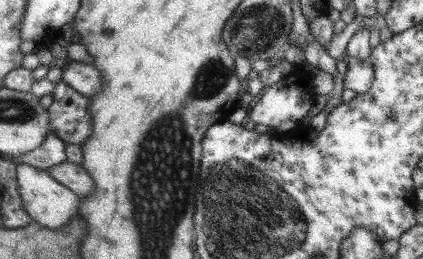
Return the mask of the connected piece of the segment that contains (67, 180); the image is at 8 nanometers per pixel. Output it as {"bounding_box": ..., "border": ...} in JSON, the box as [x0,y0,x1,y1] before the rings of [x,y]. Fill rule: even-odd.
{"bounding_box":[47,161,94,200],"border":[[[64,161],[60,165],[50,167],[47,174],[82,200],[84,200],[82,196],[88,196],[94,190],[92,178],[86,174],[80,165],[77,166]]]}

